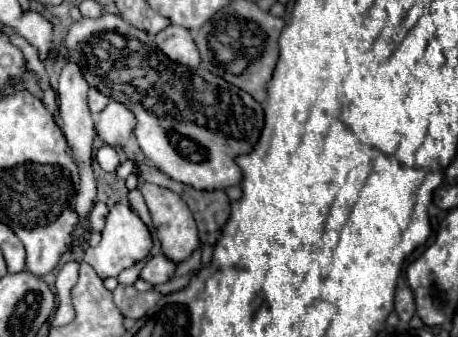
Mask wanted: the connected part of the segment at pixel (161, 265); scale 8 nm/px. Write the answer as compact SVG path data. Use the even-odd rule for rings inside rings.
M157 254L147 260L145 268L141 270L141 278L151 282L153 286L165 284L167 280L171 280L171 276L175 276L175 268L177 268L177 264L173 260L167 260L167 256Z

